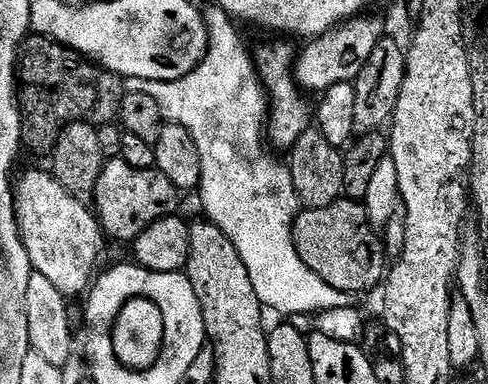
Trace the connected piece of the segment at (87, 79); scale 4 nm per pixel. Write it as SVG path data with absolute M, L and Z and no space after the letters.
M30 35L21 45L17 54L17 84L19 86L19 104L21 107L21 139L26 150L33 153L48 154L57 141L57 136L69 125L77 121L88 121L94 126L116 122L121 111L121 101L127 92L122 78L116 73L82 57L74 49L52 41L50 37Z

